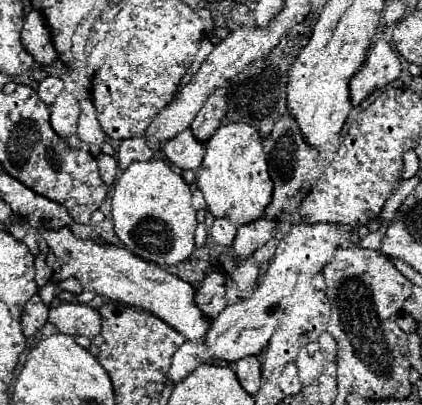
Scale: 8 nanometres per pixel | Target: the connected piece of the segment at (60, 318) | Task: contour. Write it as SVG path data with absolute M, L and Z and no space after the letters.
M59 304L49 308L49 322L55 324L63 334L93 338L101 330L101 316L97 308L87 304Z

